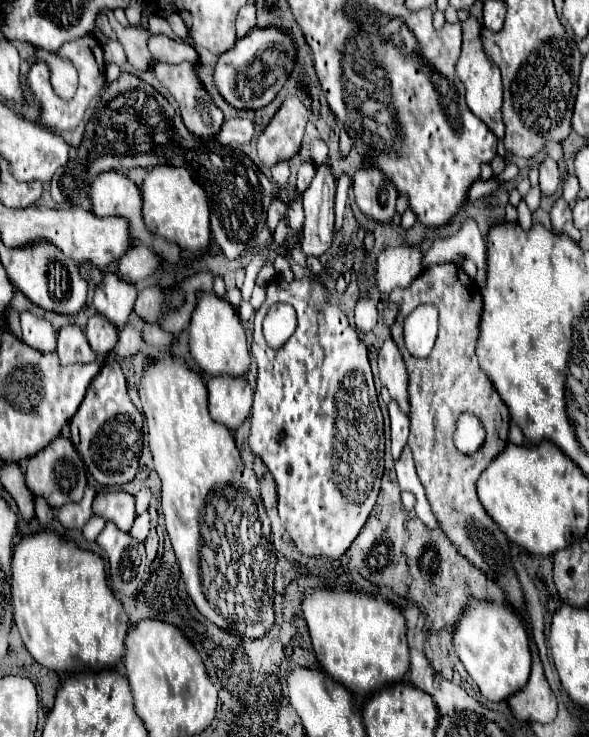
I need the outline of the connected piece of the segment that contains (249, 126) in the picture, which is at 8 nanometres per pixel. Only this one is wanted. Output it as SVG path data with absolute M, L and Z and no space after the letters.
M230 119L224 121L216 145L236 145L236 143L250 143L254 137L254 121L252 119Z

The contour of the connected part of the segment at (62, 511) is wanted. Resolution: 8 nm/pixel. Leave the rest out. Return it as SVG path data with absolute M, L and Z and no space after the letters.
M88 487L84 497L78 503L66 503L58 509L58 519L68 529L82 529L84 523L92 517L92 499L96 495L94 487Z

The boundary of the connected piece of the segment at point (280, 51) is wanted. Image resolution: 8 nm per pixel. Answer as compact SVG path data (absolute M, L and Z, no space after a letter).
M276 27L254 29L222 53L214 67L214 83L224 101L236 109L260 109L268 105L284 87L294 65L294 43Z

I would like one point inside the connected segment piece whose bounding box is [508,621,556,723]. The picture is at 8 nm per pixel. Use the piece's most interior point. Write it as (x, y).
(535, 702)

